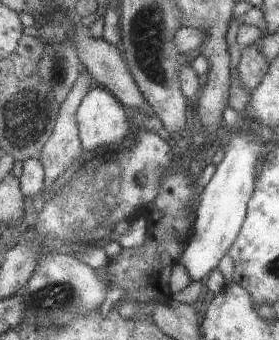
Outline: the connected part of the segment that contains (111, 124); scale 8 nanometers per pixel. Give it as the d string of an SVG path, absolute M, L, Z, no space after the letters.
M98 84L93 85L79 105L77 113L79 138L83 139L83 149L91 151L101 146L110 149L112 145L121 145L125 137L131 133L131 125L125 113L113 94Z

